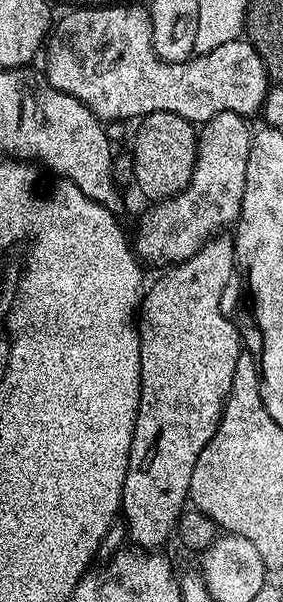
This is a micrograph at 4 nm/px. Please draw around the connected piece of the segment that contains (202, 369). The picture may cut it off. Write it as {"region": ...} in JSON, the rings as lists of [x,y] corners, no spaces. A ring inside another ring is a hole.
{"region":[[[214,237],[209,242],[204,243],[190,259],[184,259],[182,263],[170,266],[169,271],[153,288],[144,292],[139,308],[139,318],[137,320],[137,332],[141,342],[141,400],[137,410],[137,420],[133,430],[133,440],[131,441],[131,453],[129,454],[129,464],[127,465],[127,477],[123,481],[123,497],[121,498],[120,514],[125,515],[125,527],[129,530],[129,535],[134,539],[136,546],[141,549],[161,549],[165,542],[176,532],[177,523],[181,519],[182,511],[186,510],[189,503],[189,486],[191,485],[191,473],[195,470],[195,461],[199,461],[199,453],[211,441],[215,429],[221,420],[221,414],[225,408],[225,402],[231,389],[231,377],[235,377],[235,361],[243,354],[243,335],[236,322],[232,323],[227,316],[221,312],[221,294],[225,291],[225,286],[229,283],[229,278],[235,275],[235,256],[233,253],[232,238]]]}

